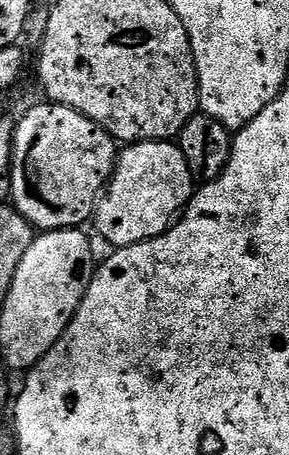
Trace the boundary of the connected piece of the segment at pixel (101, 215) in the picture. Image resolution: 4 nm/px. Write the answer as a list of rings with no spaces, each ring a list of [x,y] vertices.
[[[141,141],[124,149],[127,150],[118,154],[115,171],[93,214],[93,226],[111,247],[136,245],[166,233],[187,208],[197,188],[178,144]]]

